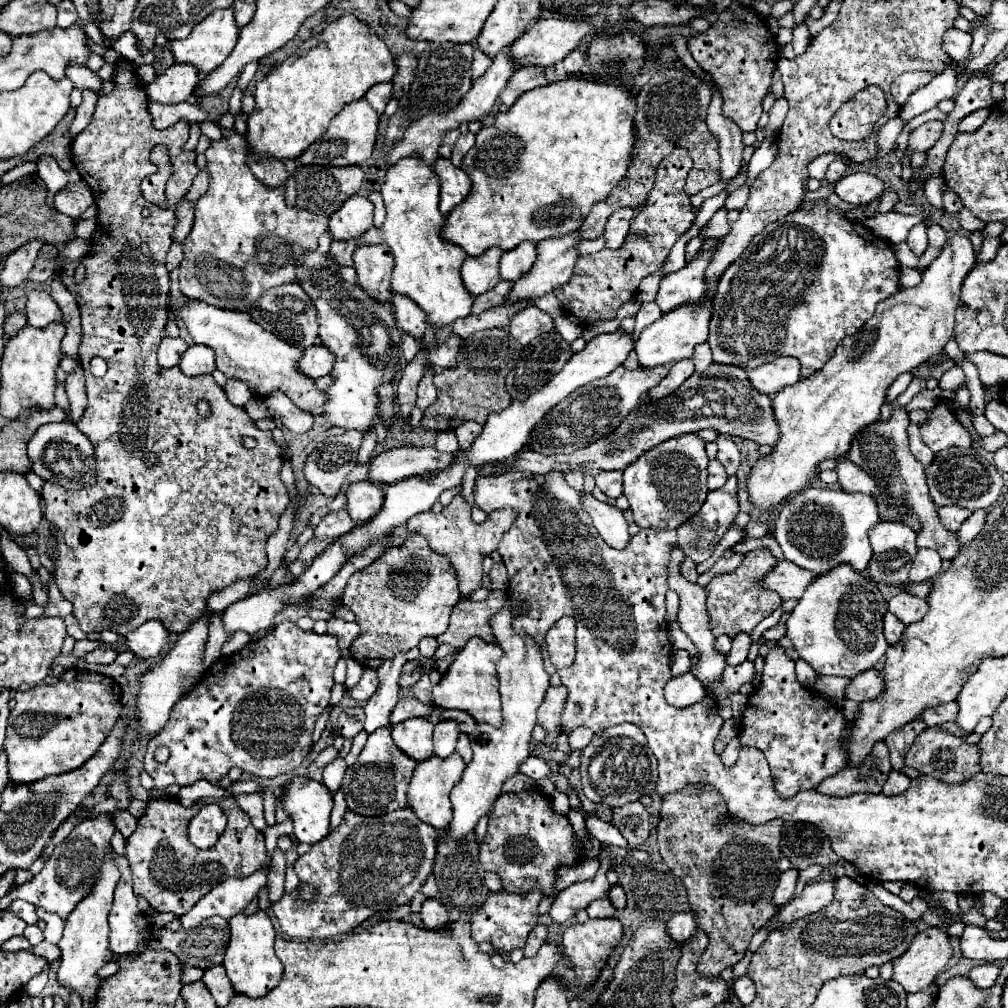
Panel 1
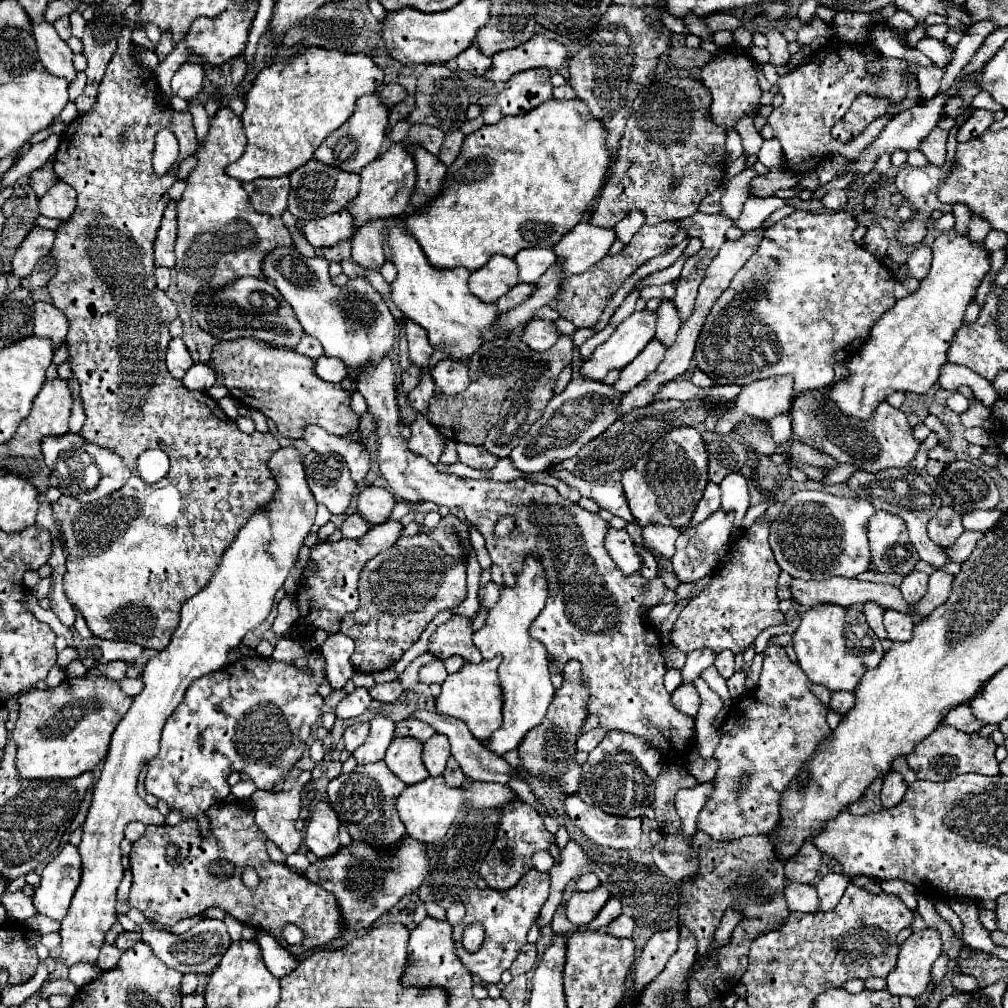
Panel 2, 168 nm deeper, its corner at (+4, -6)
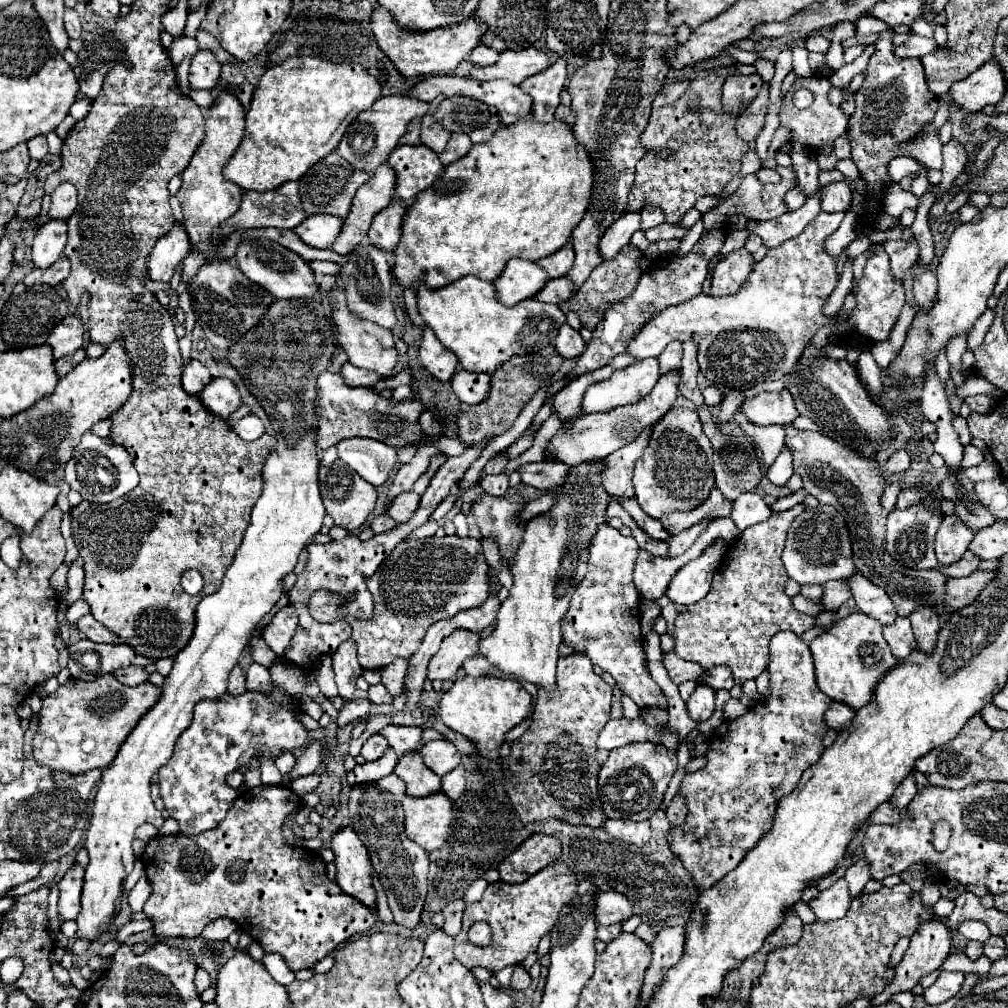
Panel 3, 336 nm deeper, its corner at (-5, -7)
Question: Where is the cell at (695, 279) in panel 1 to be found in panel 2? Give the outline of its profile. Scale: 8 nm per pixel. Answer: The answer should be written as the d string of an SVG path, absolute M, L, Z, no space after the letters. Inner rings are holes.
M662 300L658 310L656 310L656 338L660 342L664 342L666 346L672 346L672 342L676 340L676 332L682 324L680 320L680 310L676 308L674 300Z

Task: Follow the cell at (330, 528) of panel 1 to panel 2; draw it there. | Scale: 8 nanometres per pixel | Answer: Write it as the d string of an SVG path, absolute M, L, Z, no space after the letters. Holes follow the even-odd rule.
M350 514L340 526L342 538L362 538L370 530L370 524L366 524L360 514Z

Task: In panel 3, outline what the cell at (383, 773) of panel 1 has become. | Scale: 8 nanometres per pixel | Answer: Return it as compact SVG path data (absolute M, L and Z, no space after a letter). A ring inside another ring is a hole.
M387 775L377 783L353 785L349 799L351 827L367 847L371 855L371 863L375 873L385 889L389 899L389 907L393 911L395 923L407 929L417 929L421 923L421 911L427 895L427 869L429 859L427 853L417 847L407 835L403 827L403 811L401 799L405 797L405 783L395 775Z

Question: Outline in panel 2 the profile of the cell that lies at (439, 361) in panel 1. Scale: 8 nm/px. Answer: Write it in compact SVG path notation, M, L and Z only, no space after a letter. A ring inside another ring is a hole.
M446 358L434 366L432 378L440 392L458 394L468 386L468 366L460 360L456 362L454 358Z

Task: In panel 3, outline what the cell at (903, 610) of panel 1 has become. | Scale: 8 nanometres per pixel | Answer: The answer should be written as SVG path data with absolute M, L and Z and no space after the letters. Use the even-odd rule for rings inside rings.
M897 617L893 625L883 627L883 637L895 659L905 659L915 649L915 639L911 631L911 623L907 617Z

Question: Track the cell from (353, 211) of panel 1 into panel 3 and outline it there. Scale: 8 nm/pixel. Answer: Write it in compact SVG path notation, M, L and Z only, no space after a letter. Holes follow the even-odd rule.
M309 215L293 231L303 243L317 249L329 249L333 239L337 239L337 231L341 231L341 219L331 215Z

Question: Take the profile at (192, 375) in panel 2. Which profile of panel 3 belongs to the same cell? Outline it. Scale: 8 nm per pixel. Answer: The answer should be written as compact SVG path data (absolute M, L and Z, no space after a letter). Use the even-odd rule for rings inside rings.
M217 377L205 387L201 393L201 401L207 411L213 411L213 415L219 415L227 419L231 413L235 413L241 407L241 395L237 387L223 377Z

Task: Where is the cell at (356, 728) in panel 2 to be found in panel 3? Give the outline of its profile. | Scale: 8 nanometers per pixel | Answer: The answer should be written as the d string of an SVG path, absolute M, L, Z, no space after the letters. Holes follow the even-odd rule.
M375 733L375 735L371 735L371 737L367 739L367 743L363 745L361 755L365 757L365 761L375 761L375 759L383 757L385 751L387 751L387 743L385 743L385 739L381 739L381 735Z

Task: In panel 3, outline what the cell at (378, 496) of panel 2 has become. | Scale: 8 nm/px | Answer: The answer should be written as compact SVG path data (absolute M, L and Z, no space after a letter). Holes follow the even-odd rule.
M409 491L409 493L401 493L387 509L387 515L391 515L395 521L399 523L407 523L413 513L417 511L419 507L419 501L421 501L421 495L415 493L415 491Z

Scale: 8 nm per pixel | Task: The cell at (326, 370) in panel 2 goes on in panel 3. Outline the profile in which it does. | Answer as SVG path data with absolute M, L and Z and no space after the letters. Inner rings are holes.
M345 363L341 369L341 377L347 385L351 387L373 387L381 381L381 375L373 373L373 371L365 371L365 369L357 369L351 363Z

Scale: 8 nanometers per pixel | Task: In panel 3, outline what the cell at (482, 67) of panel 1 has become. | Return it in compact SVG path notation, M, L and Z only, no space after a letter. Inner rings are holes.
M477 45L469 59L471 59L471 63L475 67L487 67L487 65L493 65L499 59L499 53L489 49L489 47L485 47L485 45Z

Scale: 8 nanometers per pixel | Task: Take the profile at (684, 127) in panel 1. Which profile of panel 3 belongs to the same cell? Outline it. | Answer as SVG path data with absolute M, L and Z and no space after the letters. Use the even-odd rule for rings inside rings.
M709 75L661 87L653 101L653 113L641 135L641 143L651 151L669 147L675 155L669 159L647 155L637 163L635 183L629 193L629 211L655 205L665 211L665 221L673 225L699 197L719 195L721 189L739 173L741 157L749 151L749 145L735 133L737 119L723 111L723 83L723 77Z

